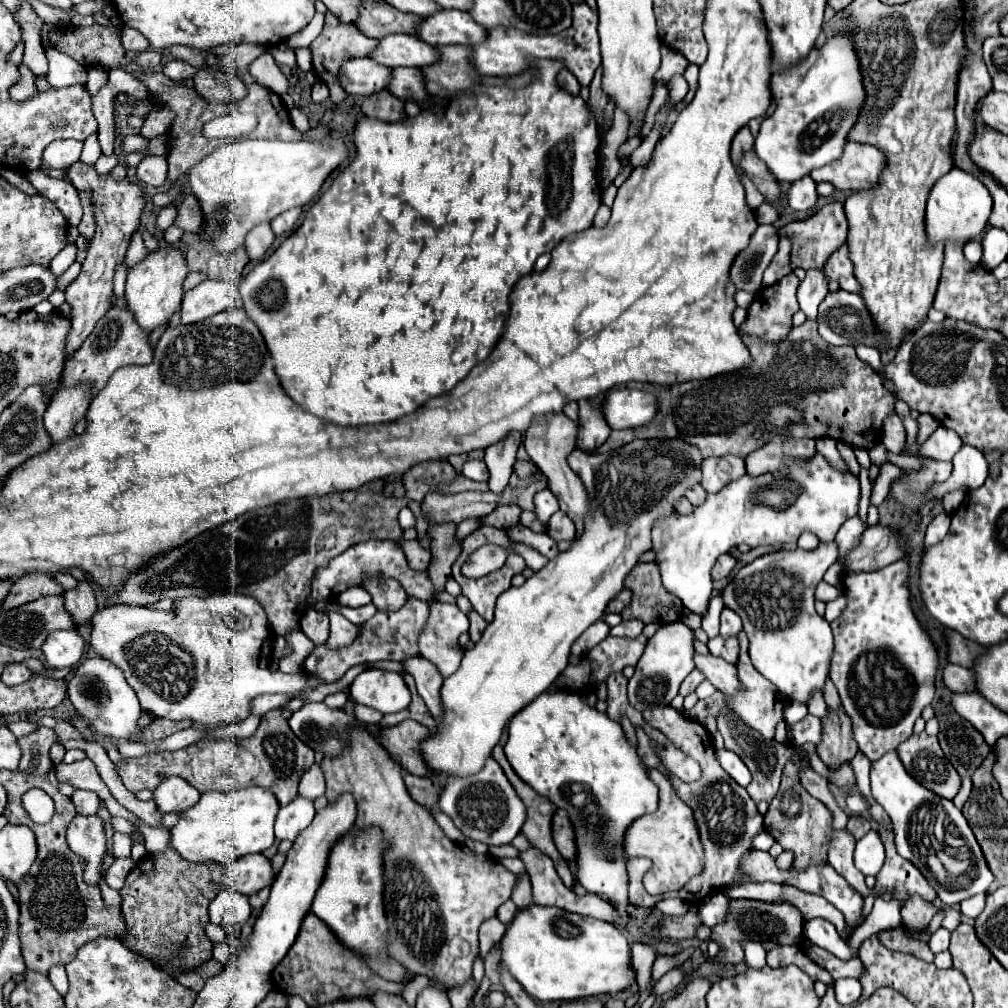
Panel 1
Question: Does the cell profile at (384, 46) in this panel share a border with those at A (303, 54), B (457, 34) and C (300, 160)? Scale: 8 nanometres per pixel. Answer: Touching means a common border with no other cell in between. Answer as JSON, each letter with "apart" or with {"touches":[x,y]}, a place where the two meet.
{"A":"apart","B":{"touches":[423,42]},"C":"apart"}

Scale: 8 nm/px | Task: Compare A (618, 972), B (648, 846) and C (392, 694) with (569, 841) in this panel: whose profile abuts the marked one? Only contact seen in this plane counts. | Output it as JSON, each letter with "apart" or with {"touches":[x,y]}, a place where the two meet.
{"A":"apart","B":"apart","C":"apart"}

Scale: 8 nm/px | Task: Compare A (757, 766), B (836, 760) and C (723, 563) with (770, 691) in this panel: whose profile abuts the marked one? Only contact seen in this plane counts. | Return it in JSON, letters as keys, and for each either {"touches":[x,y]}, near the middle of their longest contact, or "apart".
{"A":{"touches":[750,727]},"B":"apart","C":"apart"}

